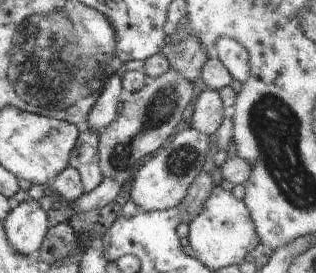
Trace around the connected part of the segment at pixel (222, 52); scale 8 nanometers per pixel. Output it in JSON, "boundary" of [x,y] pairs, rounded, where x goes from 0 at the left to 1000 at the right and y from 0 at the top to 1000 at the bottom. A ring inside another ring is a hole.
{"boundary":[[[693,136],[680,150],[671,205],[684,209],[718,249],[731,282],[756,297],[763,311],[788,289],[791,238],[788,198],[775,168],[731,136]]]}

